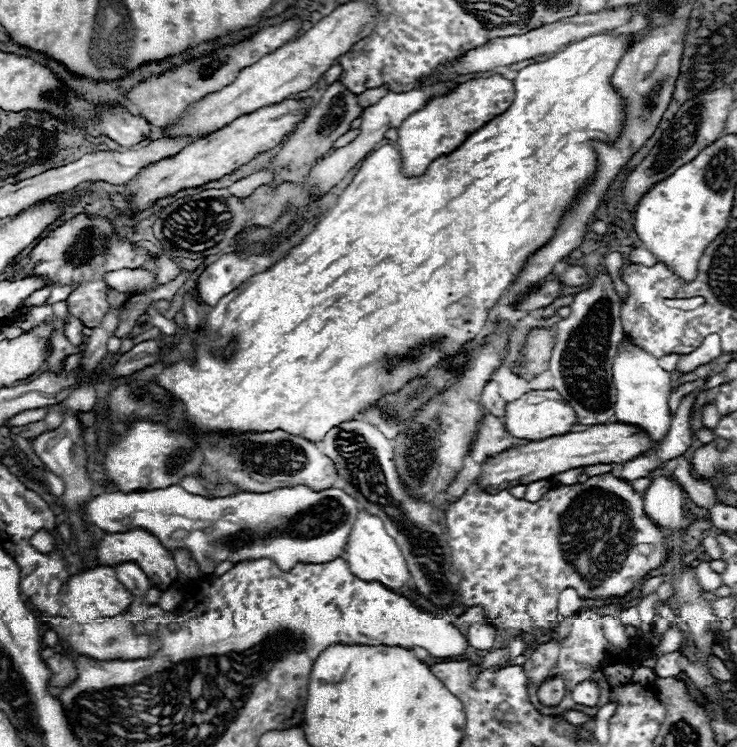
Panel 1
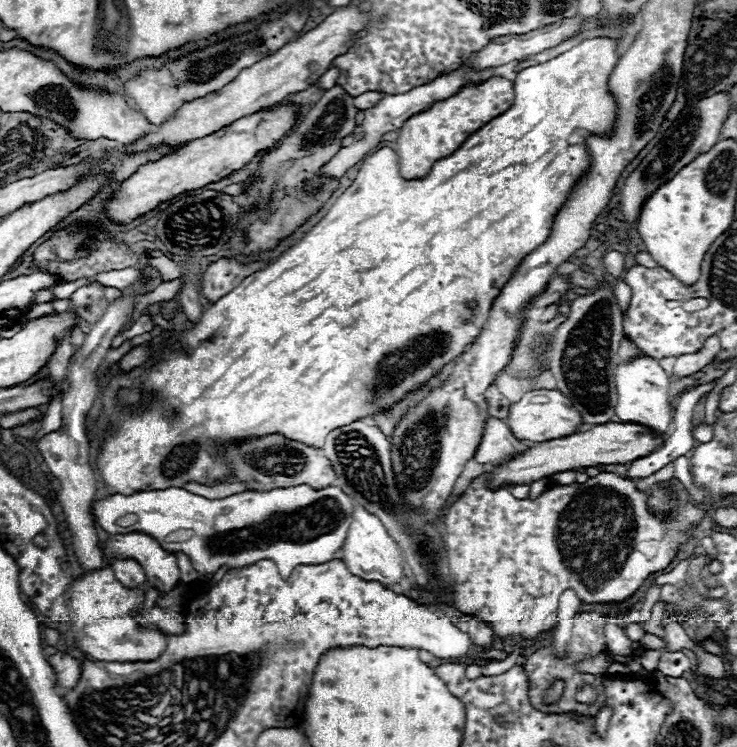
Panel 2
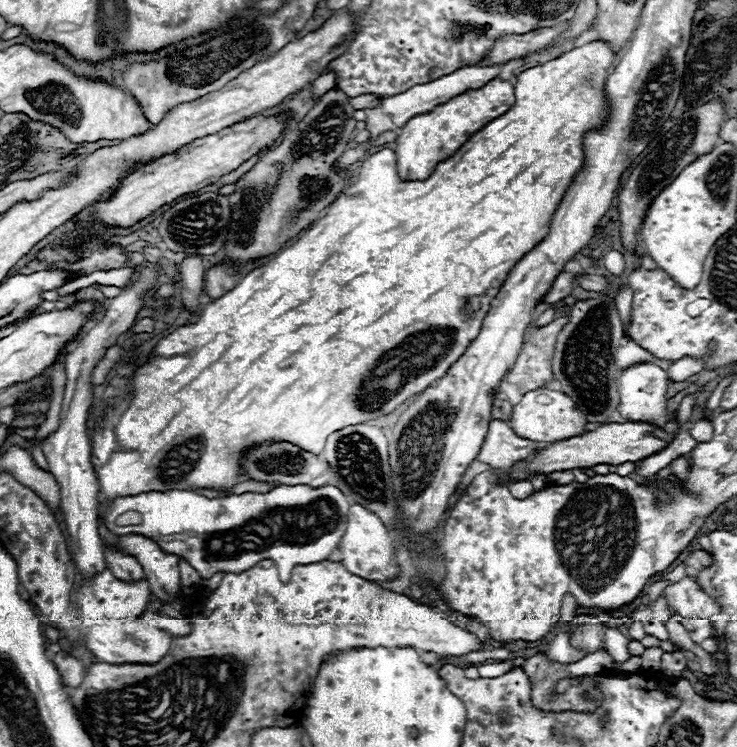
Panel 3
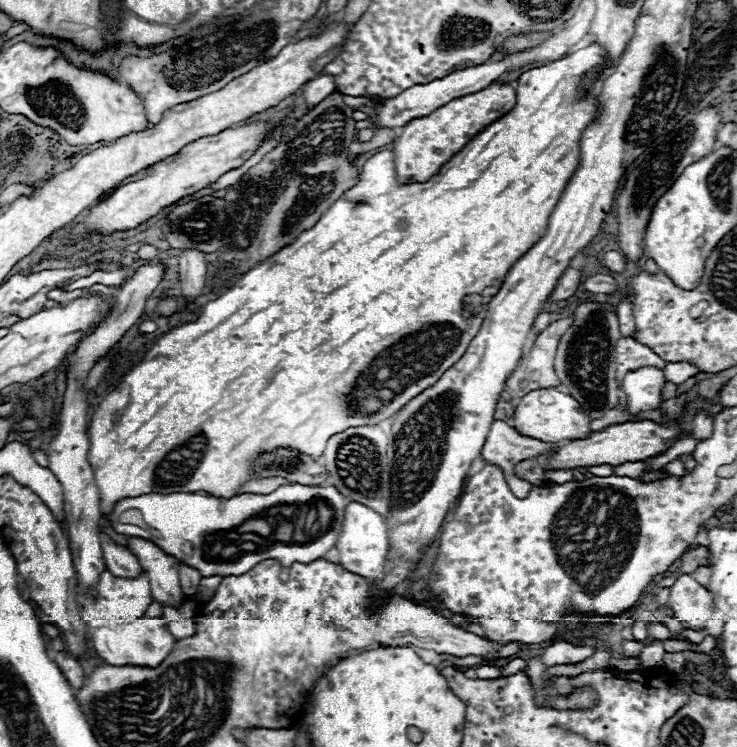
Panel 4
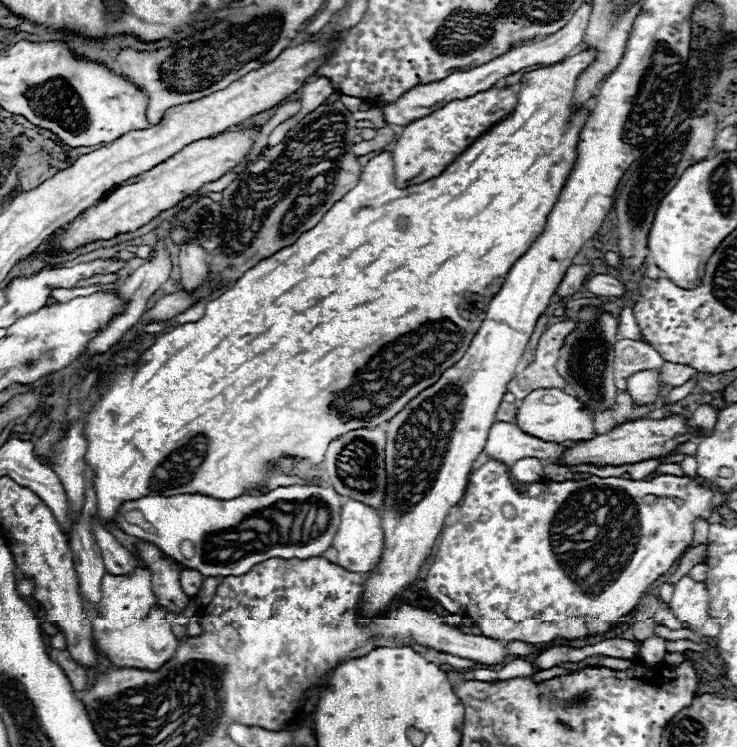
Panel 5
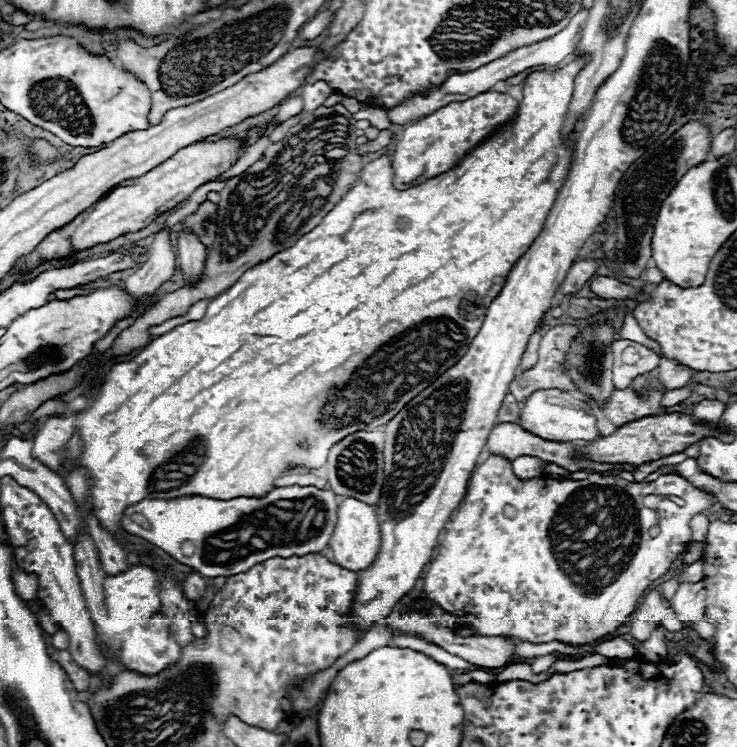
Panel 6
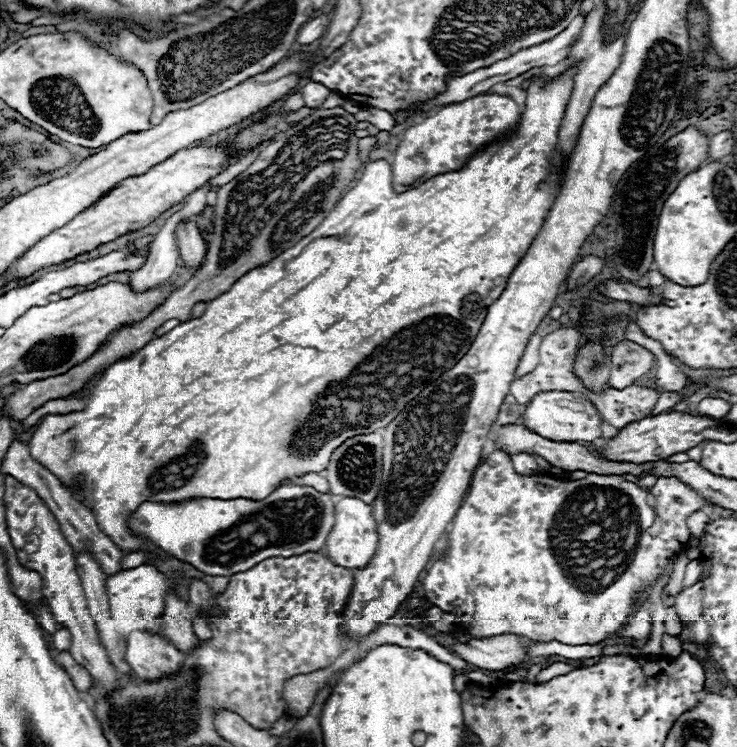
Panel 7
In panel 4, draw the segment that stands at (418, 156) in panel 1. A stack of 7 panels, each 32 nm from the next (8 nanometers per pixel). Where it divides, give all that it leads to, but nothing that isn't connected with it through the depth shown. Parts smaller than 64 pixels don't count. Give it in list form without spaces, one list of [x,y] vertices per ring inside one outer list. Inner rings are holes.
[[[490,84],[488,88],[462,96],[456,100],[450,100],[448,104],[440,106],[428,116],[414,118],[410,120],[404,128],[402,134],[398,136],[394,144],[394,164],[396,164],[396,176],[398,182],[406,180],[428,180],[432,178],[454,154],[458,154],[466,146],[466,136],[472,138],[478,132],[482,132],[486,126],[496,122],[500,116],[508,114],[516,104],[516,92],[510,84]]]

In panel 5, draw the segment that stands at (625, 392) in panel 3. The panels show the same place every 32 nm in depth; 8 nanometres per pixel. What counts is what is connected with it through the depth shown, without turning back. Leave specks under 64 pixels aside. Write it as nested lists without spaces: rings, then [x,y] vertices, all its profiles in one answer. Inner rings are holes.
[[[644,370],[628,378],[626,390],[634,396],[636,404],[650,404],[654,402],[658,390],[660,390],[660,378],[656,370]]]

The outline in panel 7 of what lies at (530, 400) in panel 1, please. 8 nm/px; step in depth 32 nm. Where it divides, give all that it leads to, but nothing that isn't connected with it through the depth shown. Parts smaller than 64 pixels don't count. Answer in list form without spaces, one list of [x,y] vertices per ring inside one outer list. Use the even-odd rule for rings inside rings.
[[[540,392],[532,398],[528,408],[524,410],[524,426],[548,440],[578,440],[578,442],[594,442],[602,438],[600,430],[600,414],[594,404],[582,396],[572,392]]]

